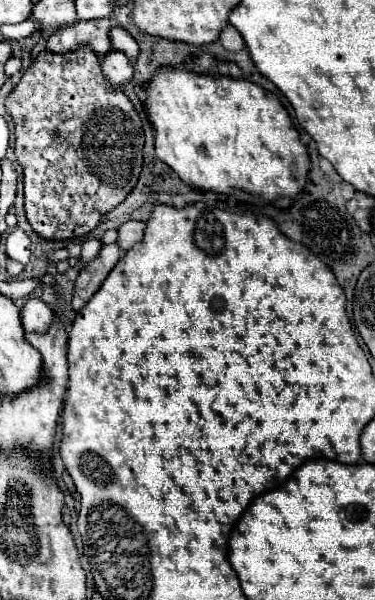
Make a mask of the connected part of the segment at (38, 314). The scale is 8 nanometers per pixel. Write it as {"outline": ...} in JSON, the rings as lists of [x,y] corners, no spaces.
{"outline":[[[31,297],[25,305],[23,305],[23,311],[21,311],[21,319],[23,319],[23,327],[27,333],[35,331],[35,333],[45,333],[53,319],[55,319],[55,313],[51,311],[51,307],[47,303],[43,303],[39,297]]]}

